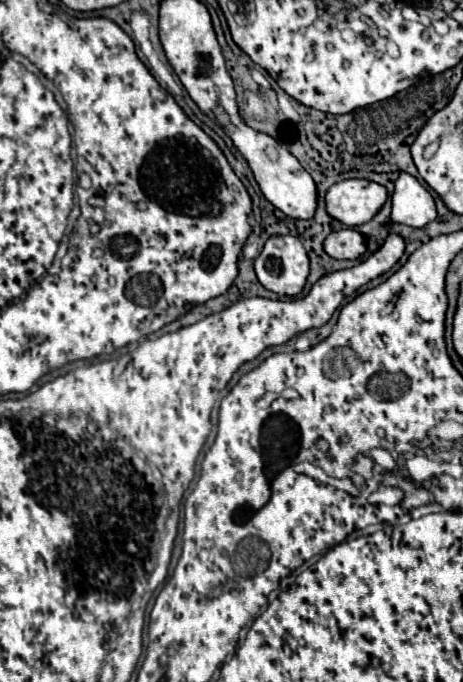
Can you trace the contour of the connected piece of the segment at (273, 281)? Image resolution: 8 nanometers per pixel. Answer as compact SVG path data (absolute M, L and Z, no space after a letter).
M270 236L254 260L260 284L280 296L296 296L308 278L308 256L294 236Z

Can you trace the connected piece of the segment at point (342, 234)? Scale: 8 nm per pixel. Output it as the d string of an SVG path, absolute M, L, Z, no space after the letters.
M344 228L328 234L324 240L324 252L336 260L356 260L366 252L366 240L362 240L360 232Z

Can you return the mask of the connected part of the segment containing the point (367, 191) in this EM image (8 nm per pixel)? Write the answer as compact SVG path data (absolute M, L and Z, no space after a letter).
M342 180L326 192L326 212L346 226L360 226L374 218L386 202L386 188L370 180Z

